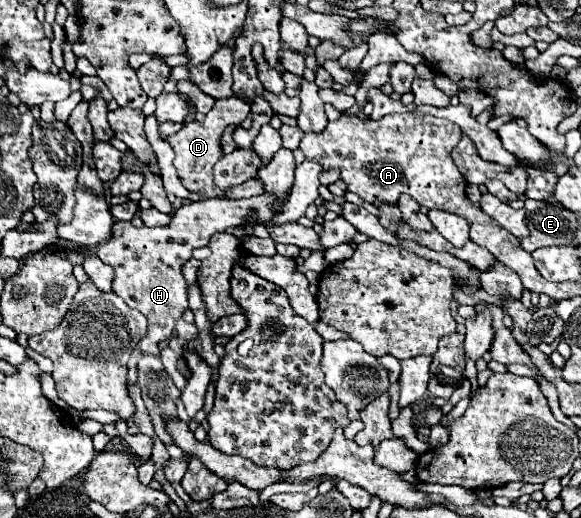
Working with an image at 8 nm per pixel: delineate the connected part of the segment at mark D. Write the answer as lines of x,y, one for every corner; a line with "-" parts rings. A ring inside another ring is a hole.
234,95
228,97
228,99
218,99
214,103
214,107
206,113
204,121
188,121
188,123
182,125
180,133
164,137
172,145
172,149
176,153
174,167
178,171
178,177
180,177
182,185
188,191
202,193
204,197
224,197
224,191
216,189
214,187
214,179
212,179
212,167
222,157
220,135
222,135
222,131
224,131
226,125
242,123
248,117
248,111
250,111
248,103
242,101
242,99
238,99
238,97
234,97

